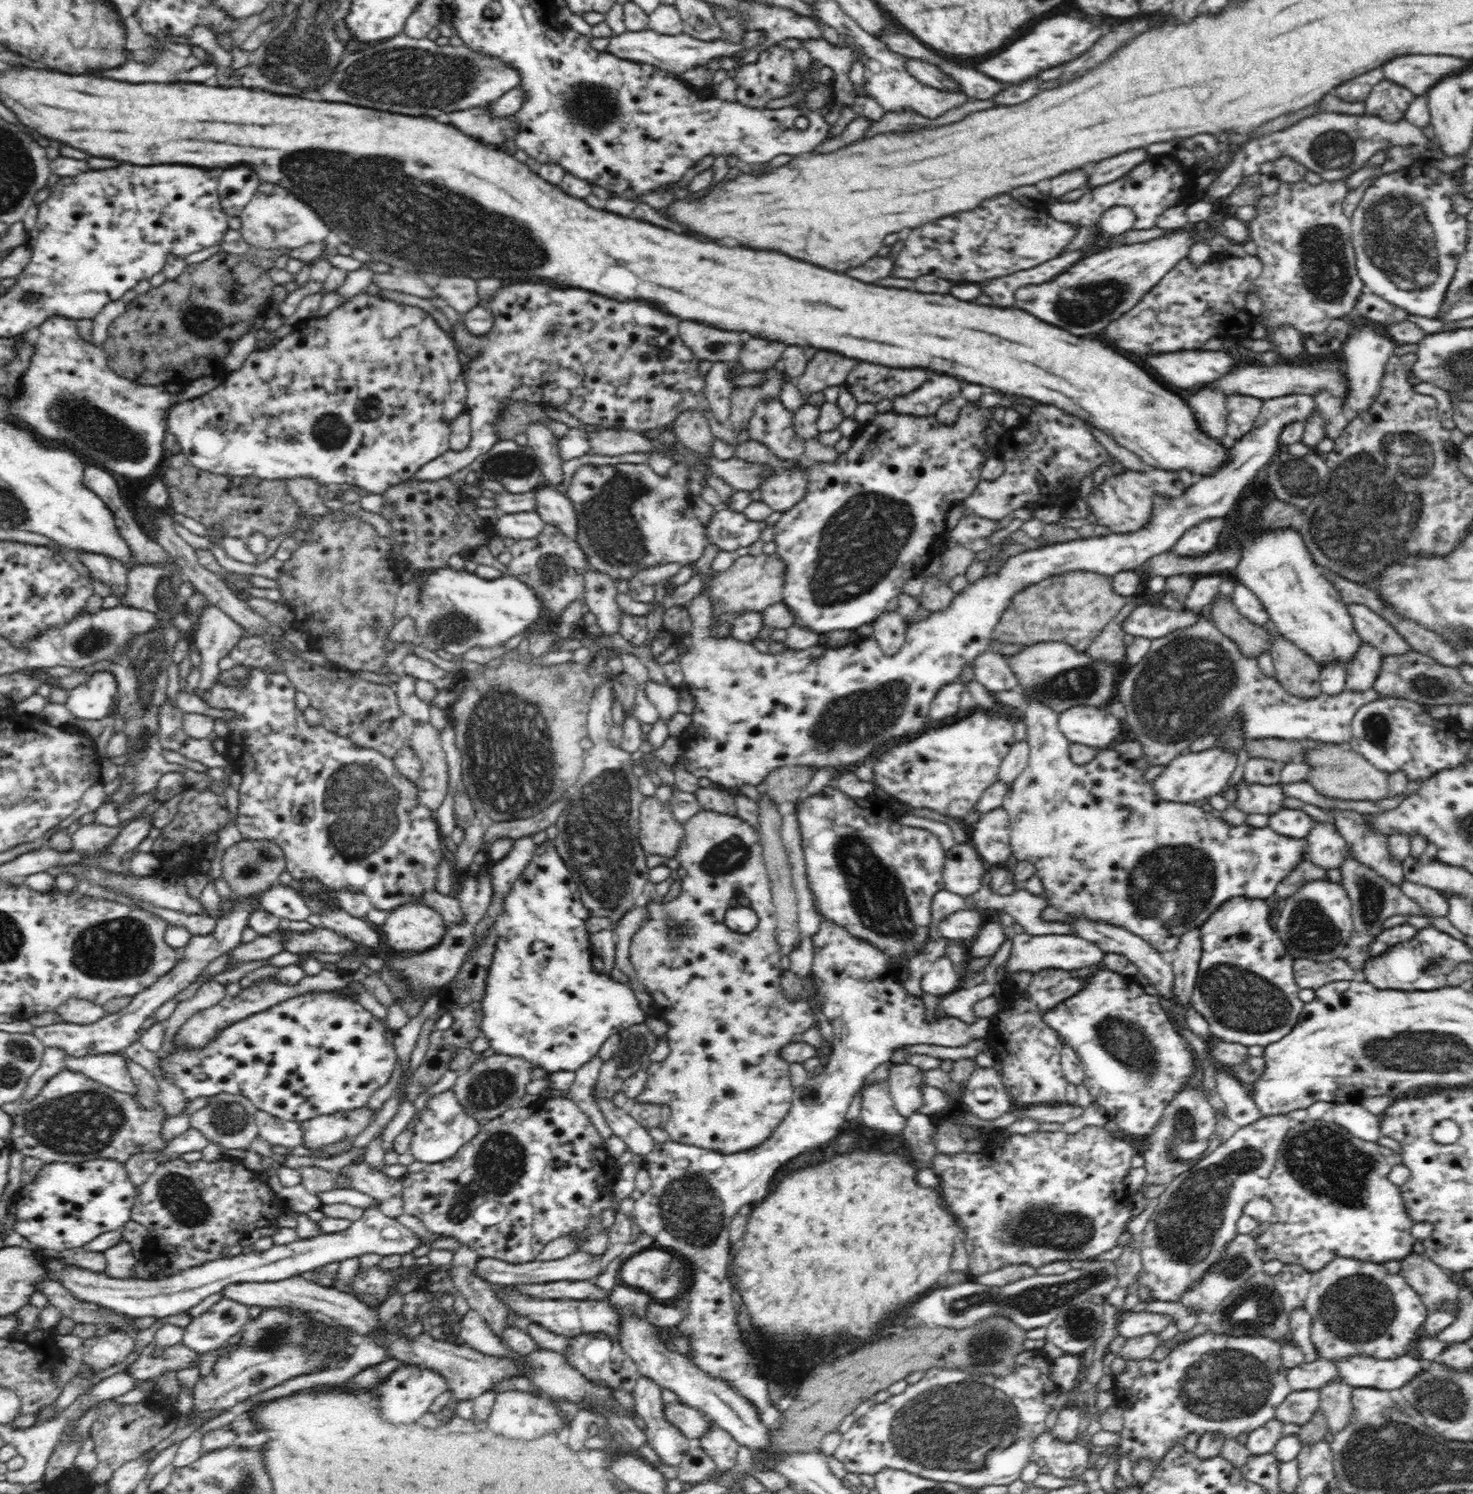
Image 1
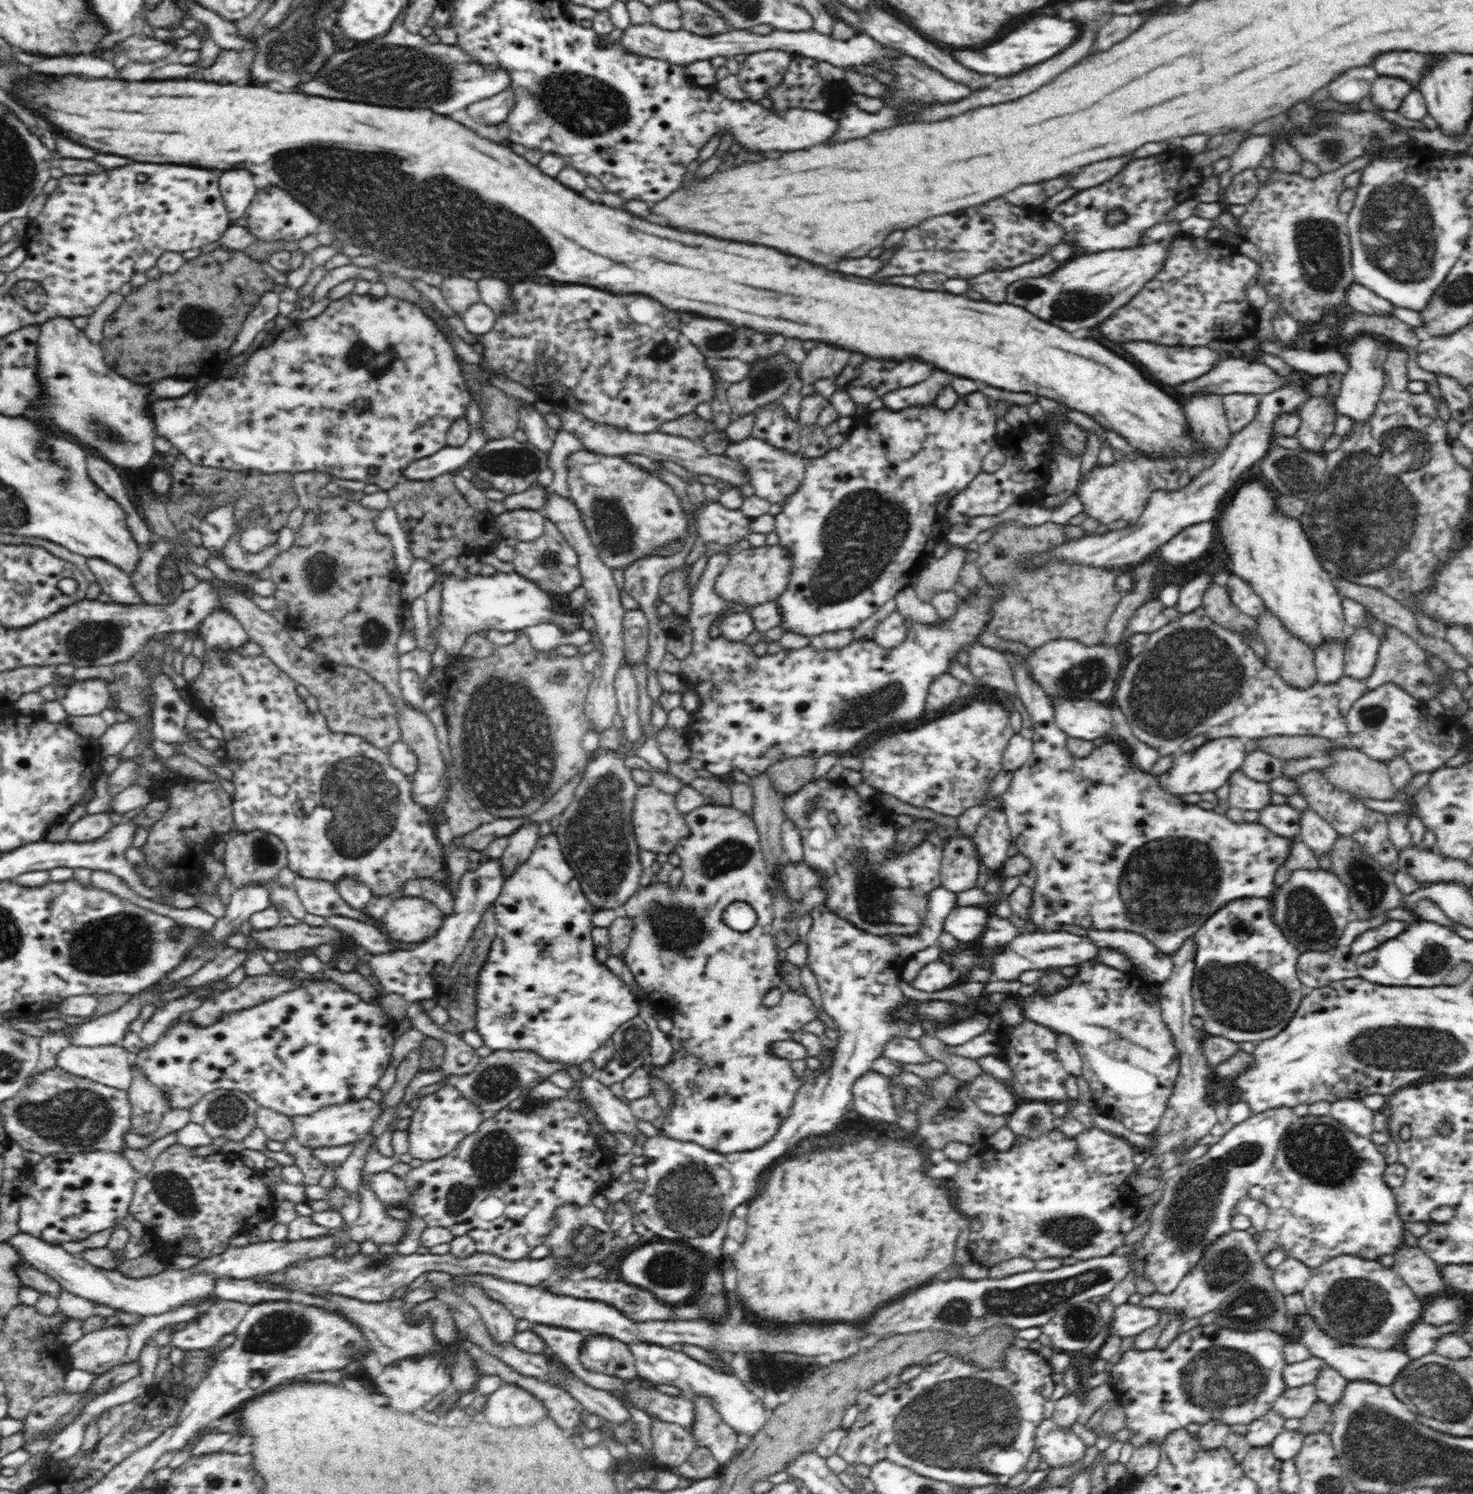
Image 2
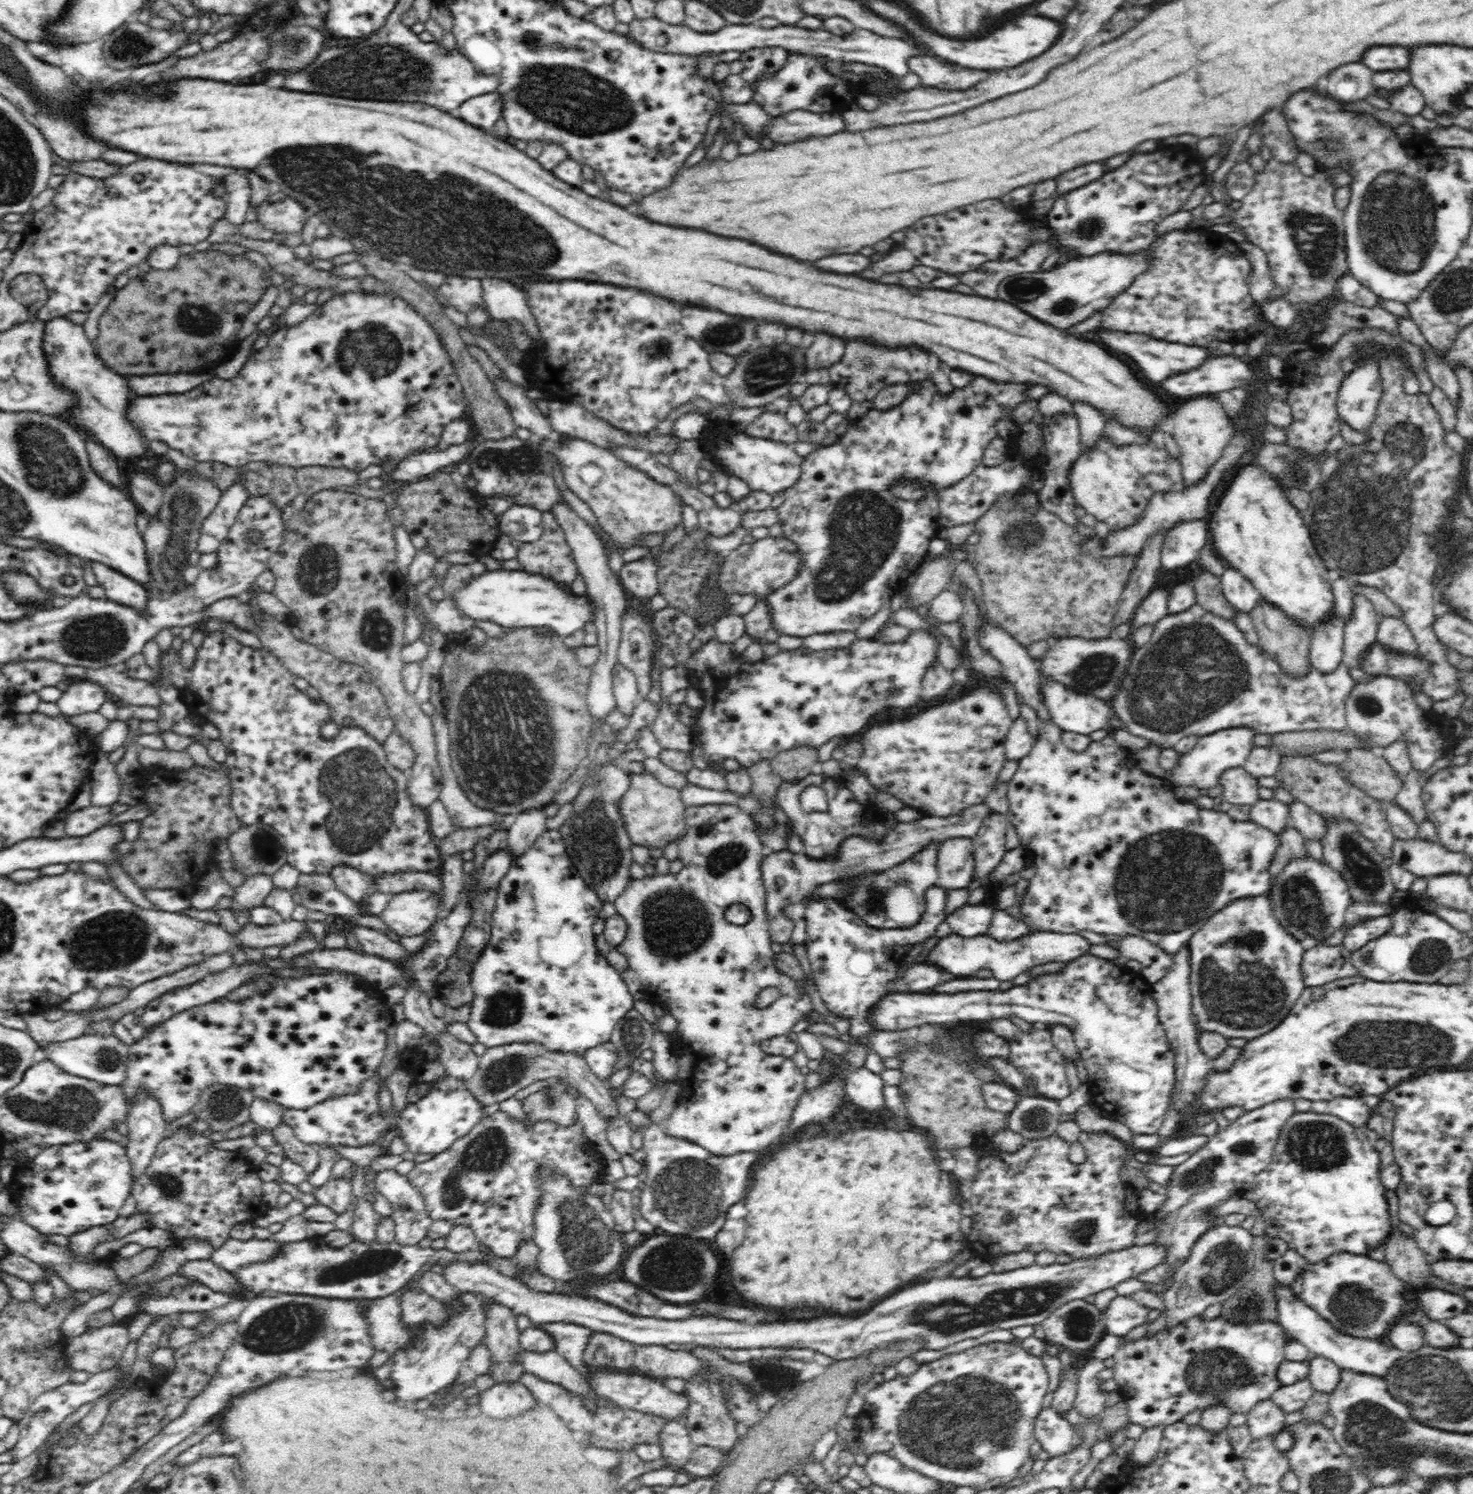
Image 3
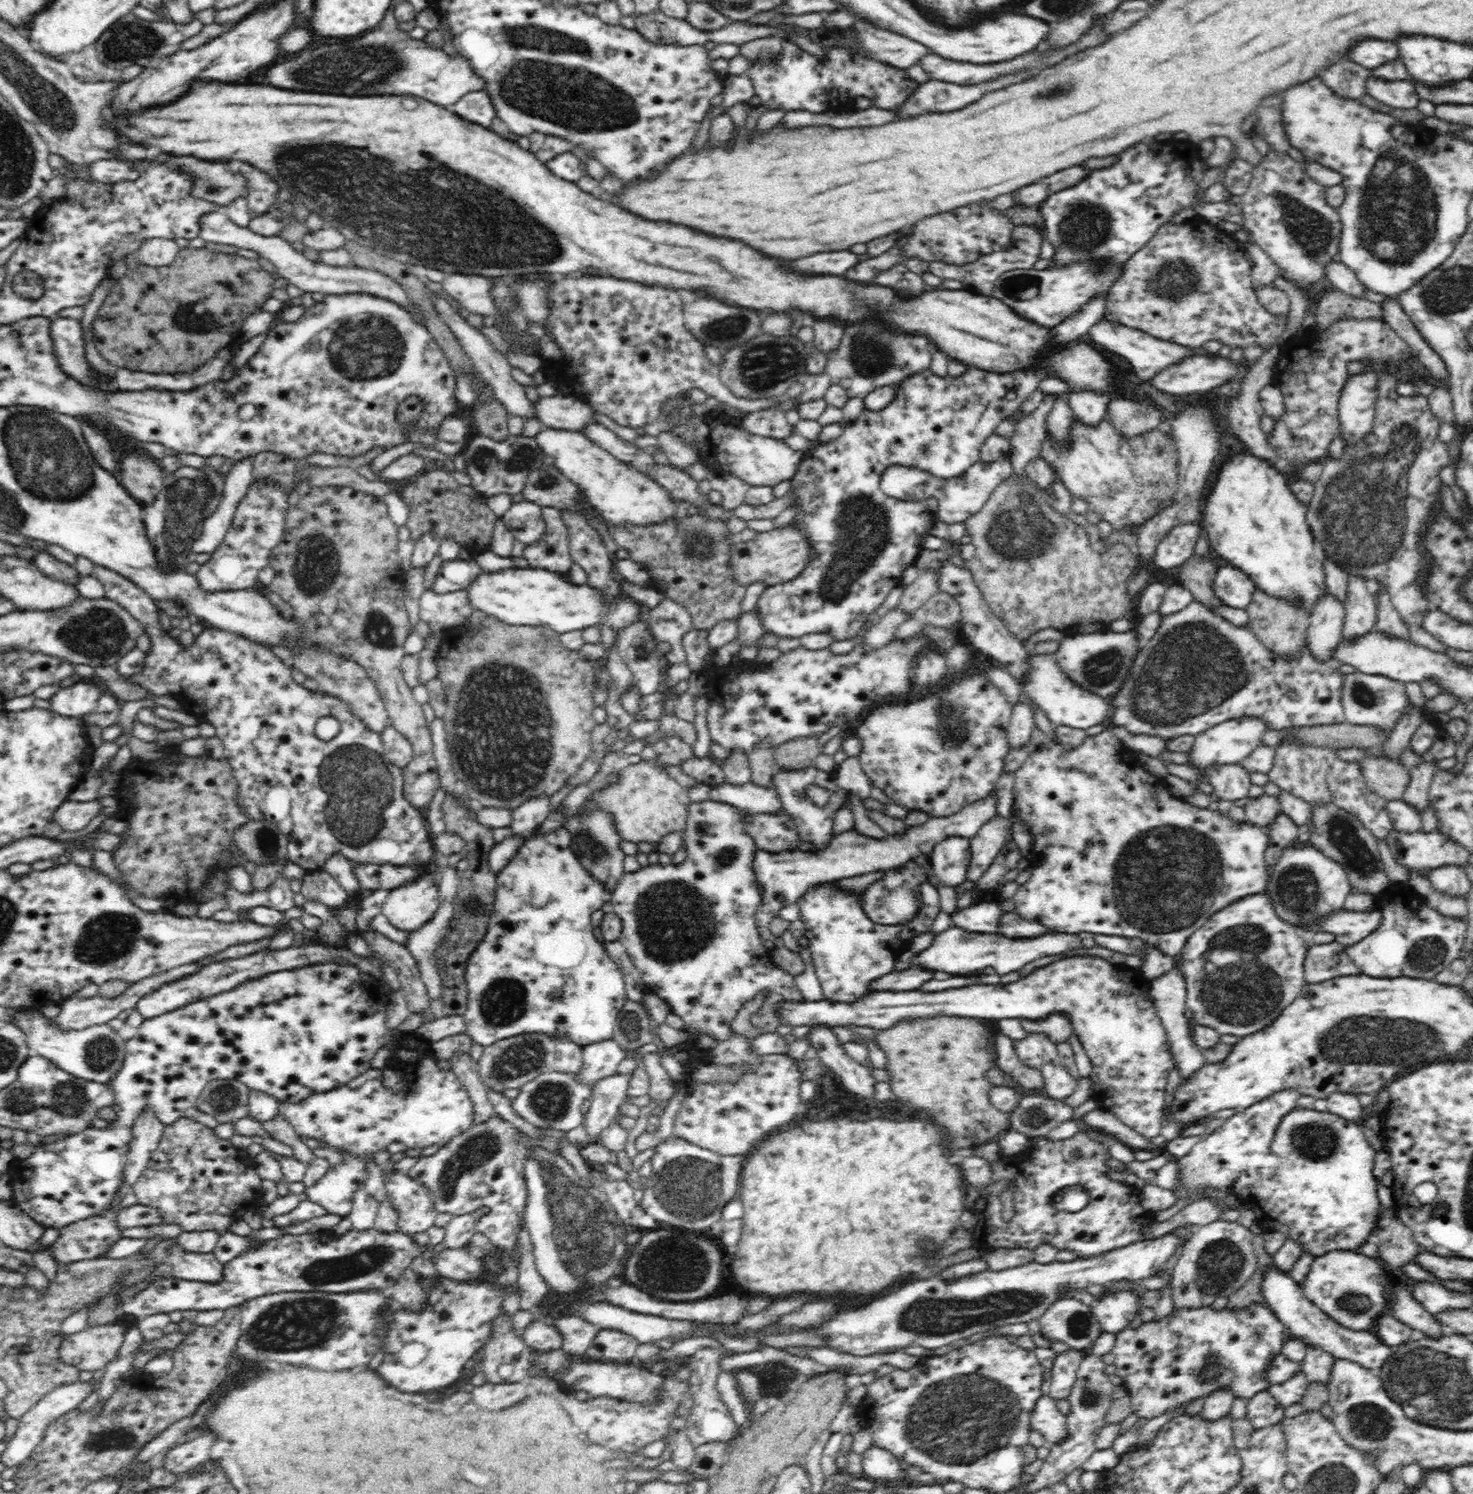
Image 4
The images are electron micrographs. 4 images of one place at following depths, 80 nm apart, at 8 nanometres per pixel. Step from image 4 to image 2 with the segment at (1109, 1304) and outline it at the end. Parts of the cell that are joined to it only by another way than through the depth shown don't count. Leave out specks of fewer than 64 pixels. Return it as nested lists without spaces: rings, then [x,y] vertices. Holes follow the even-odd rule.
[[[1128,1302],[1118,1305],[1114,1308],[1112,1322],[1108,1324],[1110,1333],[1122,1338],[1137,1336],[1160,1322],[1158,1312],[1159,1309],[1132,1305]]]

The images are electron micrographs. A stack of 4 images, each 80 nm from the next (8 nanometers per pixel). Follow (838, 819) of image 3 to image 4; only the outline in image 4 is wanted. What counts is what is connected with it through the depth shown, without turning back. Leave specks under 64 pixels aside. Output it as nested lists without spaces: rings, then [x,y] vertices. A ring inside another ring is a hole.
[[[808,767],[804,770],[783,770],[780,768],[778,774],[772,778],[772,784],[775,788],[776,794],[782,803],[783,810],[791,819],[795,822],[795,827],[799,832],[801,842],[810,842],[815,845],[815,850],[820,851],[832,840],[832,828],[834,828],[834,814],[844,808],[846,804],[849,804],[849,792],[842,791],[836,787],[834,783],[834,776],[828,774],[817,767]],[[810,784],[816,784],[816,786],[822,786],[829,790],[829,801],[824,806],[814,805],[812,801],[809,801],[804,797],[804,789]]]

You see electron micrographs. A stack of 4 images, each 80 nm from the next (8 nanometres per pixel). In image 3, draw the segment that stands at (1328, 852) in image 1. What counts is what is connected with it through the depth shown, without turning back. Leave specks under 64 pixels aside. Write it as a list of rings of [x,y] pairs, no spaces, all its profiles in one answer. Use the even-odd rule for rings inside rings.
[[[1297,800],[1288,805],[1290,819],[1305,840],[1322,840],[1326,834],[1326,818],[1313,808]]]

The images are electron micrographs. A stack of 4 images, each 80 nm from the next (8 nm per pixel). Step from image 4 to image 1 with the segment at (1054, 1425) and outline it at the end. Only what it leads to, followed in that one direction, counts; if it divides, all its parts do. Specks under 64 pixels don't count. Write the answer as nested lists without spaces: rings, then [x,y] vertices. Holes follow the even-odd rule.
[[[1052,1430],[1044,1432],[1032,1444],[1035,1458],[1042,1458],[1049,1472],[1056,1478],[1076,1478],[1088,1470],[1088,1449],[1074,1442],[1061,1442],[1052,1435]]]

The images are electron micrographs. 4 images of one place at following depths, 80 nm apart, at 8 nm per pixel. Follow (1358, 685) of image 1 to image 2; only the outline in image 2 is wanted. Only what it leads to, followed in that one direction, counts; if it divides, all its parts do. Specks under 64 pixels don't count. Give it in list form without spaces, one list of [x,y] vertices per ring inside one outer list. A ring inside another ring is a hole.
[[[1351,628],[1350,638],[1344,644],[1343,669],[1346,677],[1364,681],[1374,670],[1381,639],[1369,628]]]

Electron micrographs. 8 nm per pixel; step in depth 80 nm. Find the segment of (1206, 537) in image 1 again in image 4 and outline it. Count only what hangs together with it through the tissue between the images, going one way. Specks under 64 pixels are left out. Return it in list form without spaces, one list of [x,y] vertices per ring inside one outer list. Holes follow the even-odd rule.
[[[1194,521],[1174,527],[1154,552],[1152,563],[1158,568],[1182,566],[1188,558],[1194,556],[1194,547],[1198,542],[1202,525]]]

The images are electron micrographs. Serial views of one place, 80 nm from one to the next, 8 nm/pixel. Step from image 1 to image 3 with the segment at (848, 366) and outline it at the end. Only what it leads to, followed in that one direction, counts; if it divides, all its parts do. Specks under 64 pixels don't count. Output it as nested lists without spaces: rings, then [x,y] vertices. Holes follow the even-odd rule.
[[[816,334],[814,344],[804,350],[806,370],[814,368],[830,368],[844,354],[844,340],[828,334]]]

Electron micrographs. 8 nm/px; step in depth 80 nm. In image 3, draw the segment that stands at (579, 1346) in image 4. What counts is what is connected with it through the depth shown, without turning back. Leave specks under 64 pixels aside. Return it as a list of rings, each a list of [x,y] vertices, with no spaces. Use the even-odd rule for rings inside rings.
[[[550,1322],[541,1326],[541,1329],[553,1338],[555,1350],[566,1358],[580,1375],[591,1374],[591,1369],[584,1363],[584,1349],[593,1330],[571,1322]]]

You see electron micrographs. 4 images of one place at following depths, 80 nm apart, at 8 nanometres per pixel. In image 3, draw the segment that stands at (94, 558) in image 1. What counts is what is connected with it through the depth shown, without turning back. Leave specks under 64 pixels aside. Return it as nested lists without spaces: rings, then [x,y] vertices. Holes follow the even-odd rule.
[[[91,561],[91,569],[97,578],[97,584],[105,591],[106,599],[132,607],[140,611],[140,616],[143,615],[151,597],[144,586],[99,562]]]

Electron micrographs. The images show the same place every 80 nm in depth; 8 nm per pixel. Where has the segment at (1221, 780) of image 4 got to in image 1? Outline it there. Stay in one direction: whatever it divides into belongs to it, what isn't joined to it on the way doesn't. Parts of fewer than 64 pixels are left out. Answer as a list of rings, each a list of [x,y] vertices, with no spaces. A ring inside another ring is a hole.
[[[1242,779],[1236,784],[1236,802],[1233,803],[1233,806],[1247,814],[1270,816],[1285,808],[1282,802],[1286,797],[1280,784],[1252,784]]]

